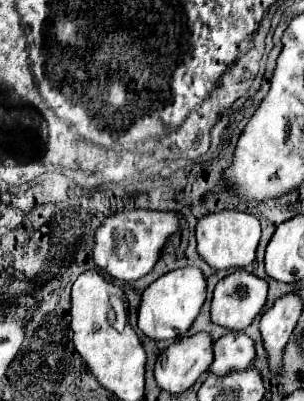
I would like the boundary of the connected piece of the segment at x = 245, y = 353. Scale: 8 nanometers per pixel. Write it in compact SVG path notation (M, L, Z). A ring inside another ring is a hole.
M227 333L213 343L213 363L209 371L219 377L233 371L245 371L253 357L253 341L245 333Z

